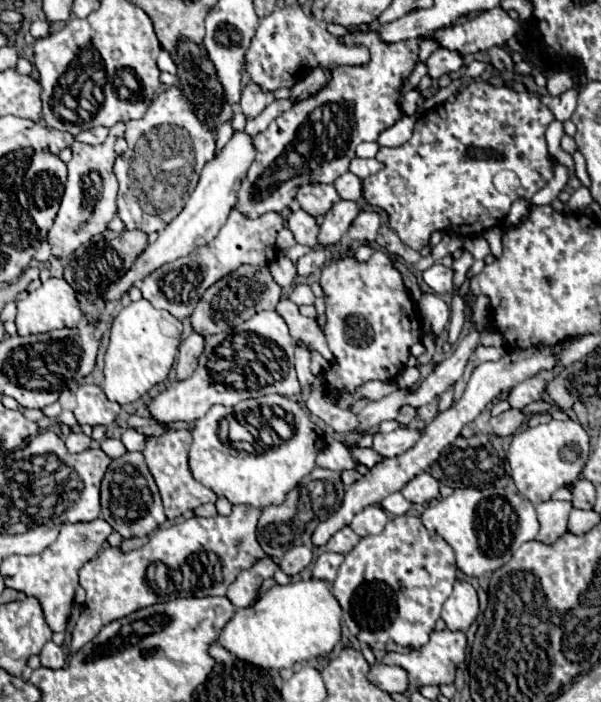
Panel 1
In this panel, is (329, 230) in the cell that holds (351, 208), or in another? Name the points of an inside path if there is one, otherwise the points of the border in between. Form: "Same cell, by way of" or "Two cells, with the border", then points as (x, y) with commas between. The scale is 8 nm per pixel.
Same cell, by way of (336, 218)

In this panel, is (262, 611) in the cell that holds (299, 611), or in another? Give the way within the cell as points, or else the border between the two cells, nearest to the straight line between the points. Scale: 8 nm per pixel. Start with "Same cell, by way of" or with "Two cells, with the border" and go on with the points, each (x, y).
Same cell, by way of (279, 615)

